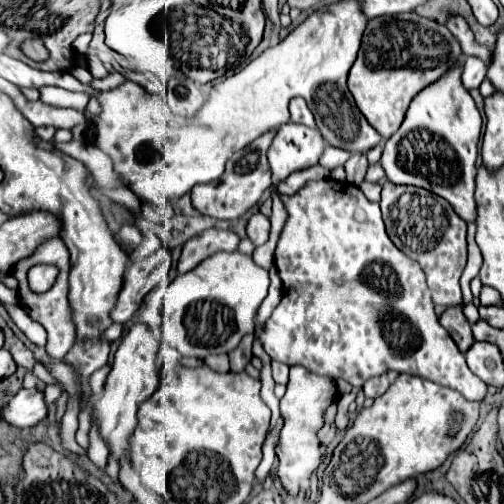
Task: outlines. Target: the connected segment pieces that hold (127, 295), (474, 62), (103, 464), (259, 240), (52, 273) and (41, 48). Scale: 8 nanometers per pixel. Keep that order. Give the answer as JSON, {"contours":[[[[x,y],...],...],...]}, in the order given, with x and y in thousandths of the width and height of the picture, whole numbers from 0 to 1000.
{"contours":[[[[315,494],[308,506],[276,518],[256,522],[248,542],[248,565],[232,589],[232,605],[220,621],[228,641],[252,641],[264,621],[276,613],[284,589],[312,569],[319,554],[335,546],[339,534],[339,506],[331,494]]],[[[923,113],[923,137],[919,137],[919,169],[927,177],[946,177],[954,161],[962,157],[966,129],[946,113]]],[[[181,847],[177,871],[181,871],[181,887],[177,887],[177,895],[173,895],[173,907],[177,907],[177,915],[181,915],[192,931],[208,935],[208,931],[212,931],[212,907],[216,907],[216,895],[212,895],[204,871],[200,871],[196,859],[192,859],[192,847]]],[[[506,423],[490,442],[490,466],[506,486],[522,486],[534,474],[534,454],[534,431],[526,431],[522,423]]],[[[73,524],[58,538],[58,569],[69,581],[89,581],[109,565],[115,544],[117,536],[109,528]]],[[[77,73],[46,81],[46,85],[42,85],[42,101],[46,101],[58,117],[65,117],[65,121],[89,121],[89,117],[97,113],[97,101],[93,101],[93,93],[85,89],[85,77],[77,77]]]]}

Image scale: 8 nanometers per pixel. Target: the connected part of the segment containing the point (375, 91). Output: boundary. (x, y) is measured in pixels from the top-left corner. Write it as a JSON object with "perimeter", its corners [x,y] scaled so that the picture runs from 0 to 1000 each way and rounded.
{"perimeter":[[[827,26],[744,34],[724,58],[708,121],[692,141],[692,181],[732,248],[760,276],[772,276],[800,244],[815,196],[843,169],[859,165],[887,137],[895,137],[911,113],[911,81],[883,50]]]}

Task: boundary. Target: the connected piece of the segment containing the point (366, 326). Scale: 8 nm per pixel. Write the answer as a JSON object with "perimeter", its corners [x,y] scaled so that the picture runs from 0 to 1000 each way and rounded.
{"perimeter":[[[641,355],[641,359],[621,359],[621,363],[609,363],[601,375],[593,375],[585,387],[569,391],[569,387],[558,387],[569,419],[573,419],[573,435],[562,450],[562,462],[554,470],[554,482],[550,482],[550,498],[546,498],[546,526],[554,534],[554,550],[562,558],[562,593],[558,601],[546,609],[542,625],[530,633],[526,641],[526,657],[518,665],[518,681],[530,696],[530,704],[546,716],[558,716],[565,724],[601,724],[609,728],[613,736],[629,740],[629,744],[653,744],[653,748],[665,748],[665,752],[685,752],[692,756],[700,768],[716,768],[728,752],[736,748],[748,748],[772,732],[788,736],[788,740],[812,740],[812,744],[831,744],[831,748],[847,748],[871,764],[883,764],[883,768],[895,768],[903,776],[911,776],[923,792],[931,796],[958,796],[962,784],[966,784],[966,764],[931,736],[927,720],[923,720],[923,704],[907,692],[903,677],[891,669],[887,653],[875,649],[863,617],[859,617],[859,597],[855,597],[855,581],[851,581],[851,569],[843,562],[843,542],[835,538],[835,530],[827,526],[827,518],[804,510],[804,502],[796,502],[768,470],[764,462],[764,446],[760,446],[760,435],[756,435],[756,415],[752,415],[752,403],[736,403],[712,371],[696,367],[696,363],[669,363],[661,355]]]}

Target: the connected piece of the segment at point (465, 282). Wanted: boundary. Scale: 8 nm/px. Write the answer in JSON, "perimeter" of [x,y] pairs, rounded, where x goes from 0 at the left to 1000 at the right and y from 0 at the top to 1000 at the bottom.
{"perimeter":[[[931,442],[931,450],[927,450],[927,482],[931,482],[931,514],[927,514],[927,530],[923,530],[919,546],[915,546],[919,601],[938,597],[938,585],[935,585],[935,573],[931,573],[931,558],[950,546],[950,534],[954,534],[954,522],[958,522],[954,498],[950,498],[950,490],[942,482],[942,442]]]}

